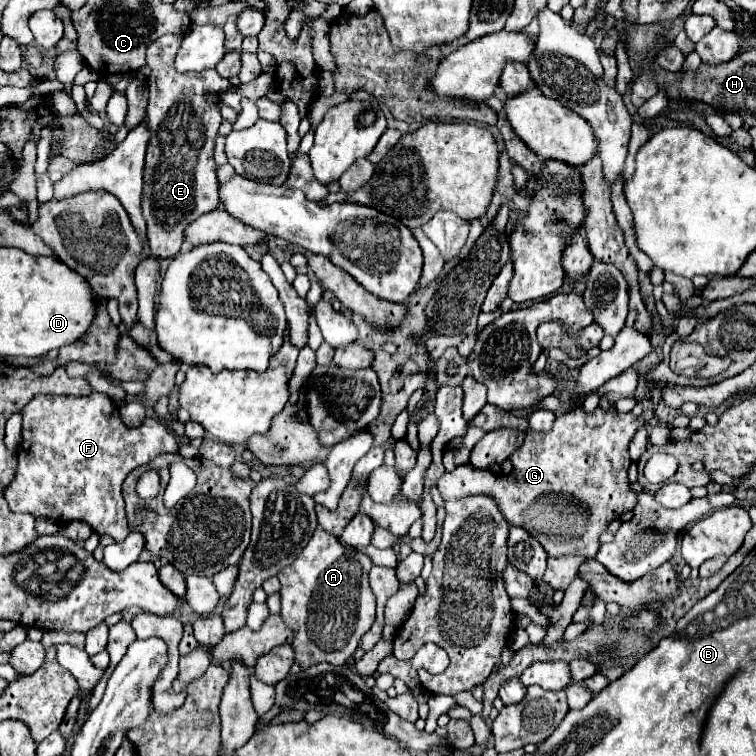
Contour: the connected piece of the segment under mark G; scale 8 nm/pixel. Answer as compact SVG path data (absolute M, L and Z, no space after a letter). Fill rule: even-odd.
M582 408L558 414L552 432L526 432L524 444L510 456L514 464L512 474L496 474L492 470L476 470L470 464L460 464L452 472L444 472L440 476L440 494L444 500L460 500L468 496L492 498L496 506L500 506L500 512L510 526L528 530L528 534L532 534L544 546L550 558L568 554L594 558L600 546L600 536L606 532L608 524L620 518L624 512L630 512L636 504L636 494L630 490L628 482L628 468L632 464L628 456L628 442L644 424L642 416L612 414L602 408L596 408L592 414L586 414Z

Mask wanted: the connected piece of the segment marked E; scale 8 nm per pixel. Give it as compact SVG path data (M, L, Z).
M162 36L148 46L146 58L146 64L152 68L148 78L150 104L146 120L152 138L146 152L142 212L148 226L150 250L158 258L176 256L182 246L182 230L192 220L218 206L214 140L222 122L219 95L230 84L215 69L199 73L176 72L174 56L180 42L182 36Z

